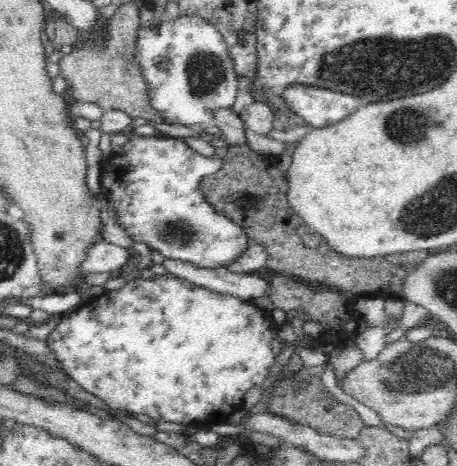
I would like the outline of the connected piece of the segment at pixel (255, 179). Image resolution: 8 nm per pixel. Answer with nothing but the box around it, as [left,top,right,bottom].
[197,143,440,301]

